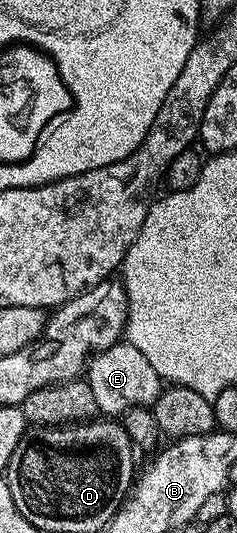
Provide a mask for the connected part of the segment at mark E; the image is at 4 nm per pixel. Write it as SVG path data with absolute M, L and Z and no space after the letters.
M129 341L113 343L112 346L91 354L84 372L84 379L90 384L92 397L98 405L99 412L106 417L118 417L135 409L153 408L164 390L164 381L156 373L156 369L152 369L152 365L148 365L148 357L144 357L140 353L140 349L136 349L136 345L132 345Z

